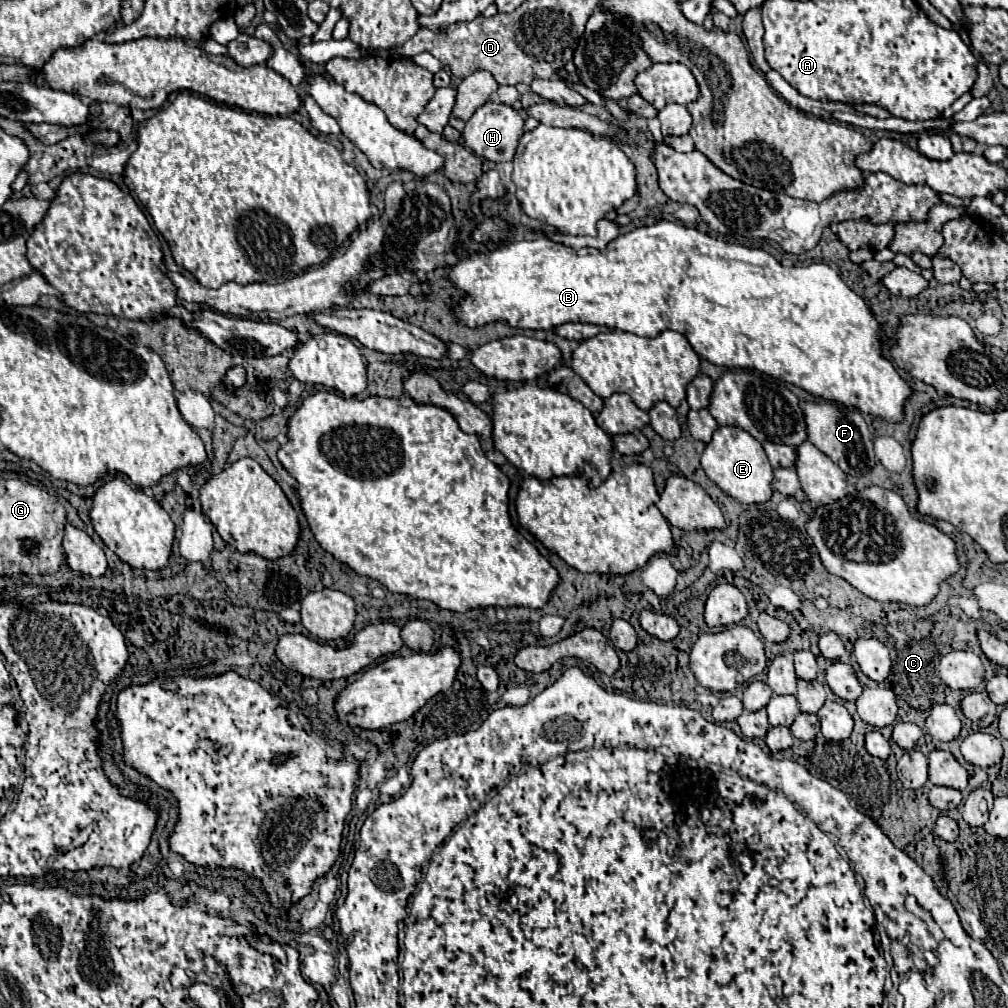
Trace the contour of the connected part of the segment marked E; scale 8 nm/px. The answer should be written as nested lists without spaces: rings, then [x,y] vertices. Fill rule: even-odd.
[[[718,427],[714,439],[706,445],[702,453],[702,467],[708,479],[712,479],[724,493],[728,493],[744,505],[766,503],[772,497],[774,469],[766,459],[762,445],[740,427]]]

